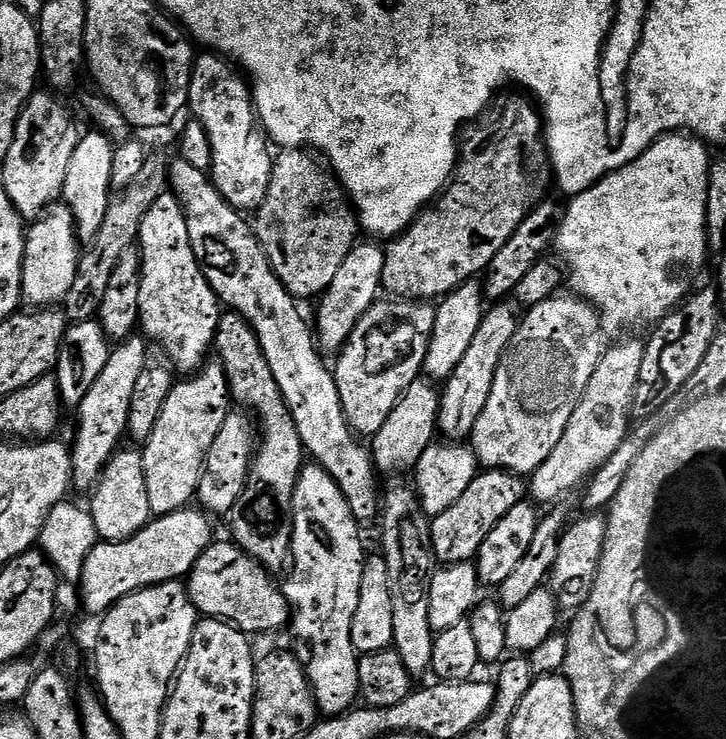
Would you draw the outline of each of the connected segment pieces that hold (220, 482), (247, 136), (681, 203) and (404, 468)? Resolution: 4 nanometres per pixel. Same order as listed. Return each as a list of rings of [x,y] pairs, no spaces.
[[[240,410],[229,411],[226,422],[222,422],[222,430],[218,430],[204,460],[204,473],[200,476],[198,489],[198,504],[203,511],[213,517],[227,517],[231,513],[248,481],[257,447],[258,428],[253,417]]]
[[[211,50],[201,53],[192,65],[186,108],[189,113],[192,111],[191,115],[199,124],[204,125],[210,138],[212,183],[230,206],[248,214],[259,210],[266,199],[266,190],[270,190],[274,148],[252,103],[252,90],[245,73],[231,60]]]
[[[692,134],[662,136],[637,160],[567,201],[554,248],[560,251],[559,259],[570,273],[571,291],[599,312],[600,326],[605,333],[620,332],[624,324],[637,324],[640,328],[647,324],[655,326],[689,295],[690,287],[680,275],[684,268],[694,271],[710,256],[706,230],[708,151],[709,145]]]
[[[421,378],[408,387],[406,394],[402,394],[398,406],[390,410],[390,418],[386,418],[382,430],[378,430],[378,434],[370,440],[372,460],[381,473],[411,473],[415,469],[422,454],[437,439],[440,423],[440,394],[441,389],[433,381]]]

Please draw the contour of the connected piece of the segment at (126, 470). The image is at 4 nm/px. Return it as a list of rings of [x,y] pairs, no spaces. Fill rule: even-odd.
[[[135,447],[132,448],[117,450],[113,454],[91,493],[93,496],[90,511],[94,518],[96,535],[104,542],[129,540],[134,534],[141,532],[148,525],[149,520],[153,519],[150,497],[146,494],[144,458]]]

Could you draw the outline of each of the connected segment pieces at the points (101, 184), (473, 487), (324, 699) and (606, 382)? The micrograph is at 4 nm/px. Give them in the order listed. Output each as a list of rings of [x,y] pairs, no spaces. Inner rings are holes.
[[[97,130],[85,131],[81,135],[78,146],[70,158],[70,166],[66,166],[66,182],[64,183],[63,203],[74,214],[76,234],[80,238],[81,245],[88,246],[96,239],[98,230],[105,221],[110,197],[113,195],[112,179],[110,178],[110,166],[114,162],[116,148],[113,147],[110,138]]]
[[[484,470],[472,479],[466,494],[442,514],[431,517],[432,545],[437,561],[441,565],[467,564],[475,561],[487,535],[494,530],[502,518],[510,514],[515,504],[526,496],[526,484],[519,475],[503,470]]]
[[[305,463],[292,503],[292,577],[283,581],[282,587],[290,605],[290,629],[296,639],[294,654],[304,665],[316,707],[325,717],[349,711],[361,695],[361,657],[350,638],[366,559],[360,528],[334,478],[319,464]]]
[[[643,339],[624,340],[613,348],[611,345],[600,357],[590,378],[590,386],[586,386],[586,394],[582,394],[574,414],[570,414],[570,422],[566,422],[562,438],[558,438],[558,446],[554,446],[550,458],[531,473],[530,496],[537,505],[552,506],[563,501],[560,499],[567,492],[574,491],[581,483],[580,488],[597,469],[603,467],[618,446],[622,446],[630,431],[628,420],[632,416],[632,399],[640,381],[644,346]]]

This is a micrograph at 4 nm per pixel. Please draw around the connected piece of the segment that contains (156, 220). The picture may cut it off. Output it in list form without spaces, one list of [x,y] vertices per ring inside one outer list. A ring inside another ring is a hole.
[[[163,194],[146,211],[138,247],[142,258],[139,327],[153,345],[163,348],[177,373],[195,374],[209,359],[208,351],[213,351],[222,305],[210,282],[206,282],[198,258],[194,258],[190,230],[186,230],[186,214],[175,195]]]

